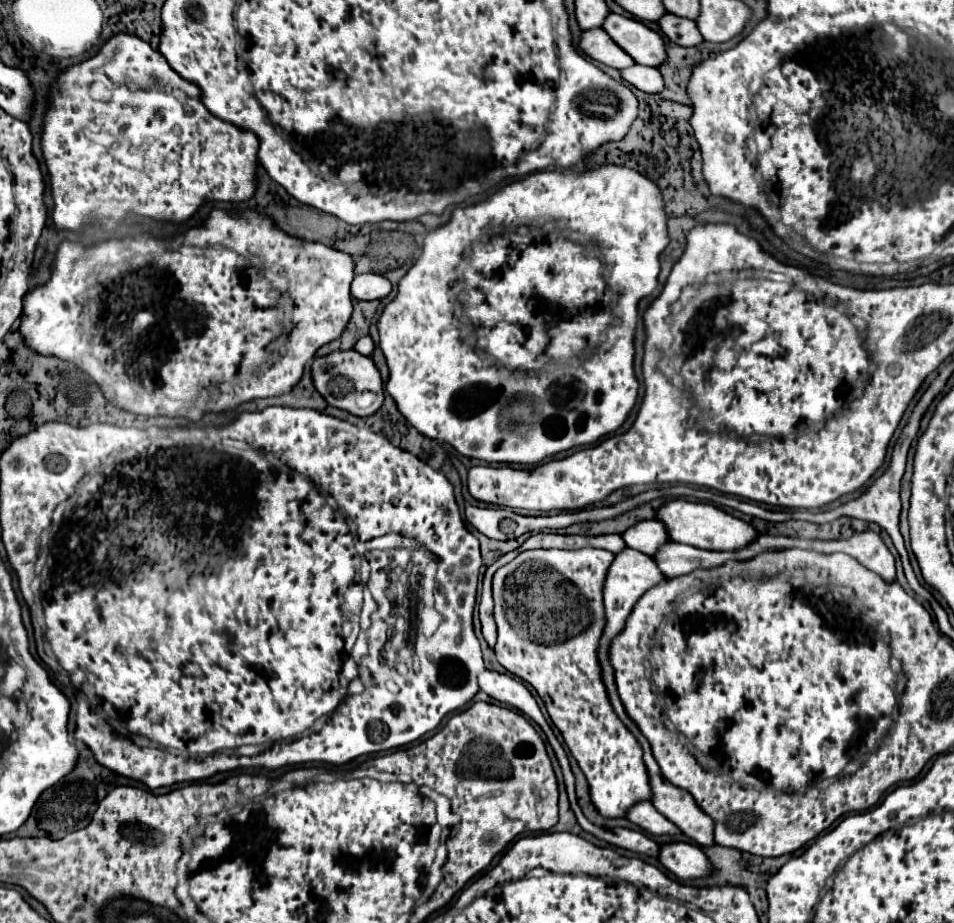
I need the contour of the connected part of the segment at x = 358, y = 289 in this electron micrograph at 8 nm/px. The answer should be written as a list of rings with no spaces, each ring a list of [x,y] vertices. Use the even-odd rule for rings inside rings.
[[[358,274],[350,286],[350,294],[356,300],[380,300],[388,296],[392,284],[380,274]]]

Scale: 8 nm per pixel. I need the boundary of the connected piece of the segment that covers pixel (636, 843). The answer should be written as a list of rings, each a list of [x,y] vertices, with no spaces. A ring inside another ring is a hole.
[[[578,822],[586,832],[594,834],[596,838],[612,844],[612,846],[618,846],[618,848],[624,848],[624,850],[632,850],[632,852],[640,852],[640,854],[648,854],[648,856],[656,856],[658,854],[658,844],[654,840],[650,840],[648,836],[644,836],[642,832],[638,830],[630,830],[630,828],[600,828],[592,822]]]

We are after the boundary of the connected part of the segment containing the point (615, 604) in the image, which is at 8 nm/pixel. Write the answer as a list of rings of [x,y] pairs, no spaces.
[[[626,548],[622,552],[618,552],[608,568],[608,574],[606,574],[606,580],[604,580],[604,590],[602,590],[602,596],[604,596],[604,612],[606,612],[606,626],[604,626],[604,632],[600,636],[600,642],[598,642],[598,664],[602,668],[602,682],[606,686],[606,692],[608,692],[608,698],[610,698],[610,704],[614,710],[622,708],[620,706],[620,700],[618,700],[618,694],[616,694],[616,684],[614,684],[614,678],[612,678],[612,666],[608,662],[608,646],[612,642],[612,638],[616,634],[620,634],[626,618],[628,618],[628,612],[632,612],[632,606],[636,604],[636,600],[652,586],[656,586],[660,580],[664,580],[664,576],[660,574],[660,570],[656,568],[656,562],[638,552],[638,550],[632,550],[632,548]]]

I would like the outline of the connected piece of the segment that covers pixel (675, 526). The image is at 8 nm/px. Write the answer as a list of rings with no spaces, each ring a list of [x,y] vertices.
[[[670,500],[666,502],[658,512],[656,520],[664,524],[668,530],[668,538],[680,544],[690,544],[696,548],[706,548],[706,550],[736,550],[744,546],[744,542],[752,542],[756,538],[756,530],[746,524],[740,518],[734,518],[726,514],[724,510],[712,506],[712,504],[702,504],[702,502],[688,502],[688,500]]]

